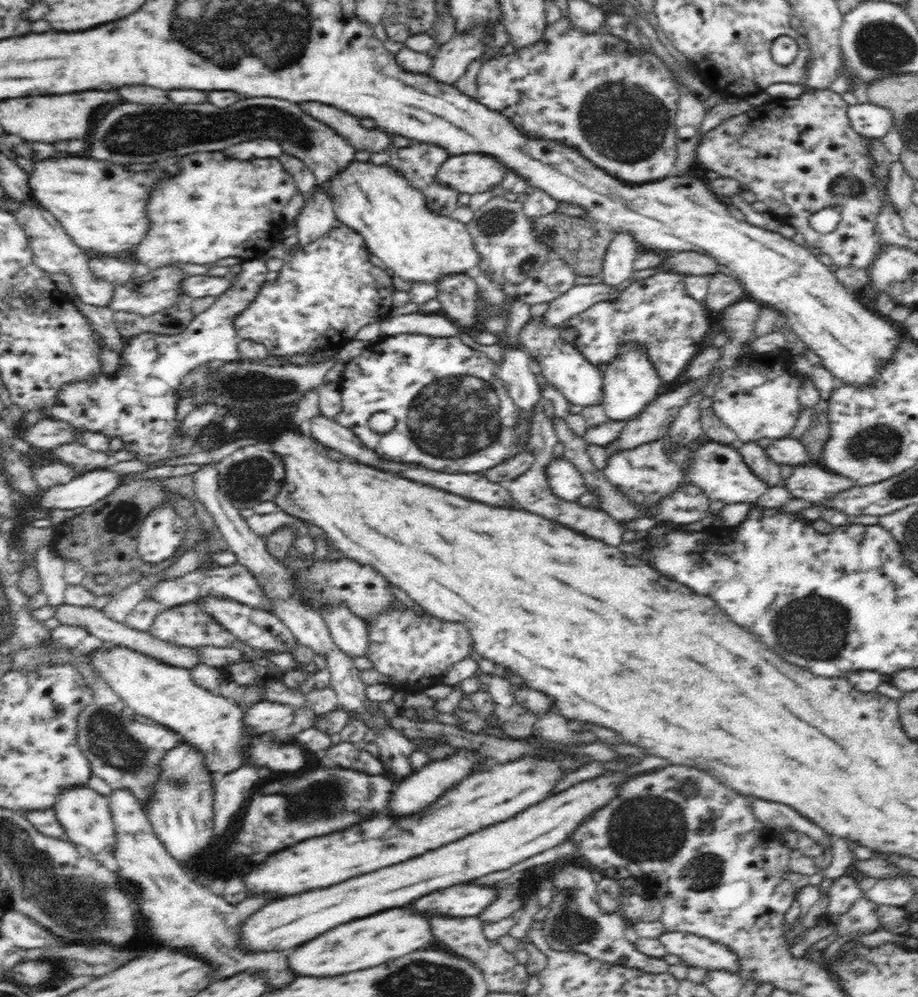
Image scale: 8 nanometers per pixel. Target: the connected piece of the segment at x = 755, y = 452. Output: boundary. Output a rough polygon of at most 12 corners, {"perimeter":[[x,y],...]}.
{"perimeter":[[756,441],[739,453],[769,488],[782,485],[780,466]]}

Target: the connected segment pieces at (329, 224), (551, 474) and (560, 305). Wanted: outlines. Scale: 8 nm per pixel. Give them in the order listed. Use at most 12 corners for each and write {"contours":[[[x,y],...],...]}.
{"contours":[[[324,190],[305,200],[294,220],[297,246],[326,234],[337,218]],[[568,459],[545,468],[553,494],[578,502],[588,491],[584,477]],[[602,281],[574,285],[549,302],[542,319],[561,328],[565,320],[619,290]]]}

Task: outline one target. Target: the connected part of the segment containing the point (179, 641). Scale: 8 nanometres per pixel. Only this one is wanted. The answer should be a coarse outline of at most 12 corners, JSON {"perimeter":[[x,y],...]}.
{"perimeter":[[197,600],[159,612],[148,632],[190,648],[236,637]]}

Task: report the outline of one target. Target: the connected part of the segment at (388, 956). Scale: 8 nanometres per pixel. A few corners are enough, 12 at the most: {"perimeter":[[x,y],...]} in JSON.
{"perimeter":[[390,908],[288,955],[296,974],[372,968],[435,940],[424,913]]}

